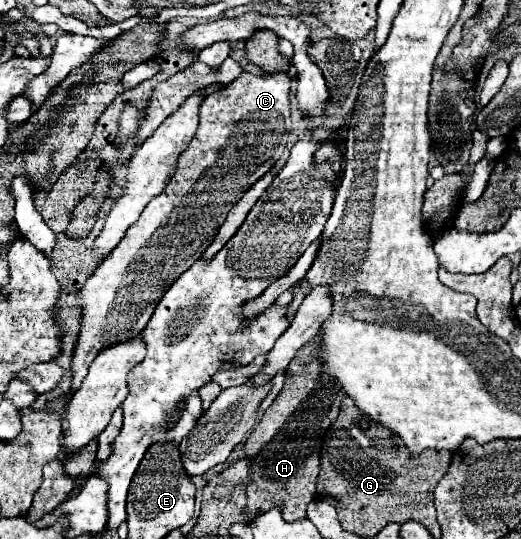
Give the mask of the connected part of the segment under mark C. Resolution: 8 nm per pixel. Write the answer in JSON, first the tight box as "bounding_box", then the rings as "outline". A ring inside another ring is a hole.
{"bounding_box":[68,71,292,395],"outline":[[[272,71],[264,75],[242,73],[224,89],[204,97],[200,105],[198,131],[188,143],[188,147],[180,153],[178,169],[168,181],[164,193],[160,193],[160,197],[154,197],[146,205],[140,219],[126,231],[124,239],[98,265],[98,269],[88,277],[88,281],[78,293],[80,333],[76,337],[72,353],[72,389],[68,391],[70,395],[76,393],[76,389],[86,377],[88,365],[102,349],[130,341],[132,337],[138,337],[142,333],[144,325],[154,313],[154,307],[160,303],[160,297],[164,297],[168,285],[172,285],[172,281],[176,281],[176,277],[180,277],[184,269],[190,269],[190,265],[202,257],[206,247],[216,237],[232,205],[238,203],[242,193],[246,193],[246,189],[250,189],[260,177],[264,177],[280,159],[288,141],[288,133],[292,129],[288,89],[290,75],[286,71]]]}

